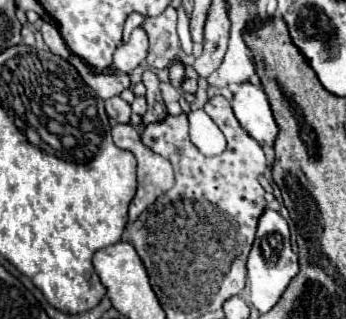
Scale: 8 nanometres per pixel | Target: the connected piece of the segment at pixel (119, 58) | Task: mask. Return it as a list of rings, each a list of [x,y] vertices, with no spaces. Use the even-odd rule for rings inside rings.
[[[136,28],[130,34],[128,42],[120,42],[113,54],[112,68],[122,72],[132,72],[138,64],[146,60],[148,52],[148,36],[142,28]]]

